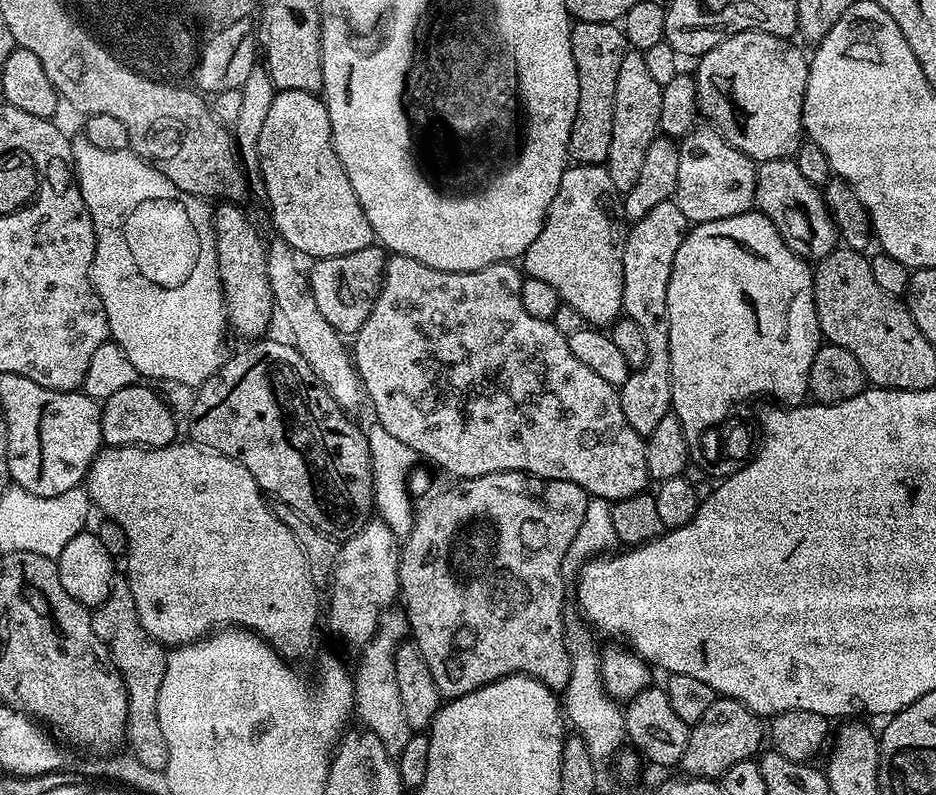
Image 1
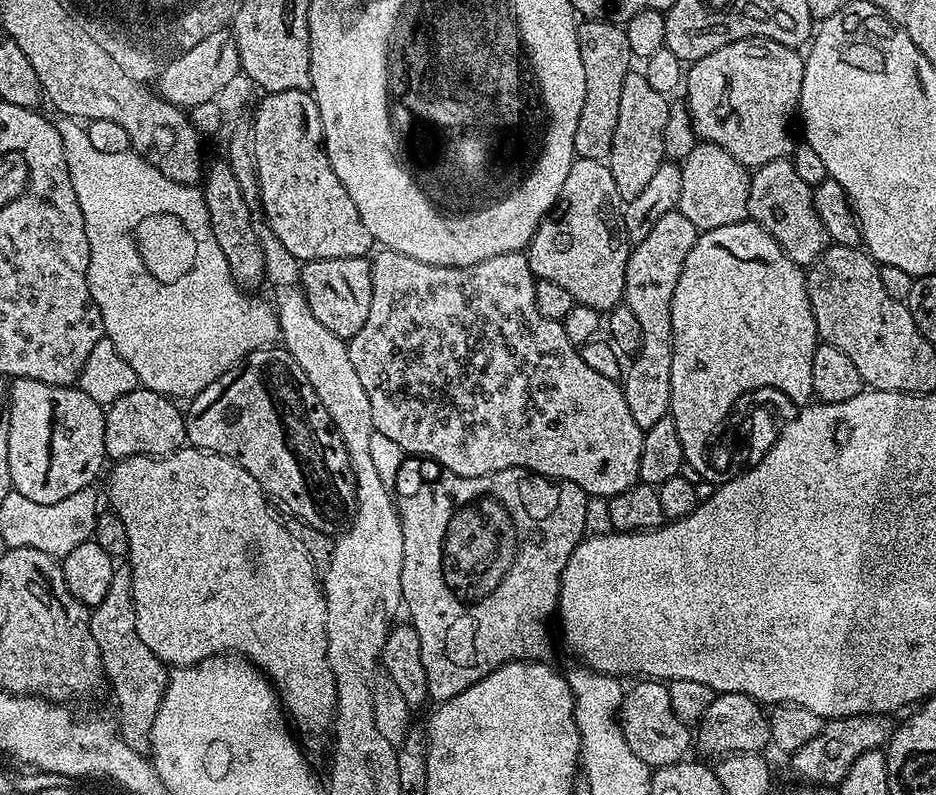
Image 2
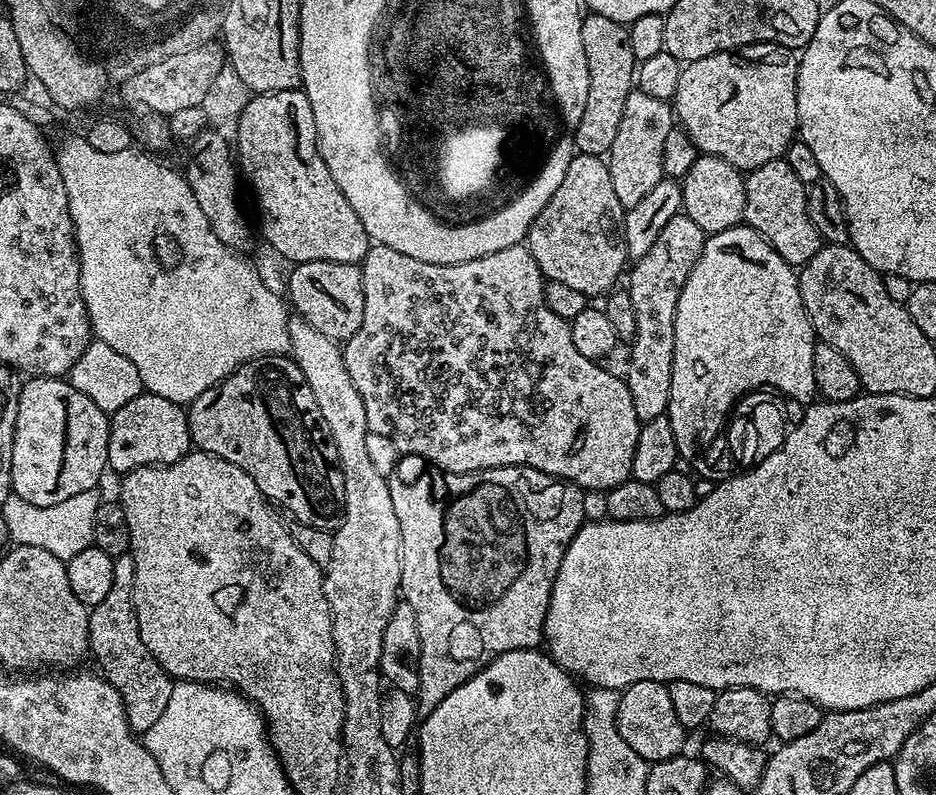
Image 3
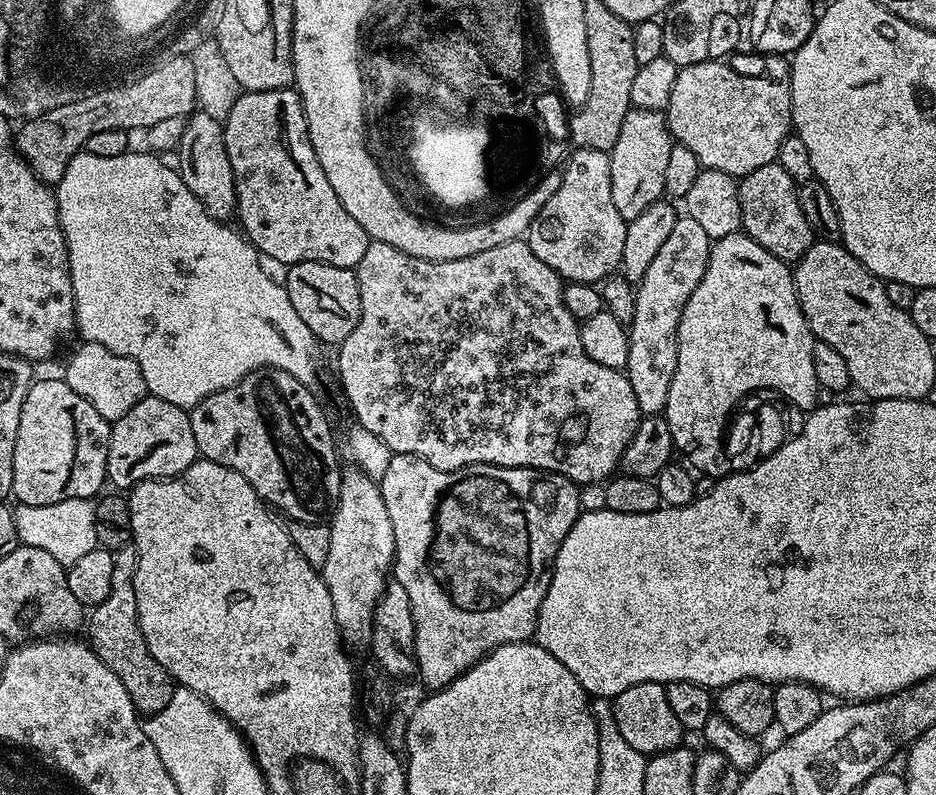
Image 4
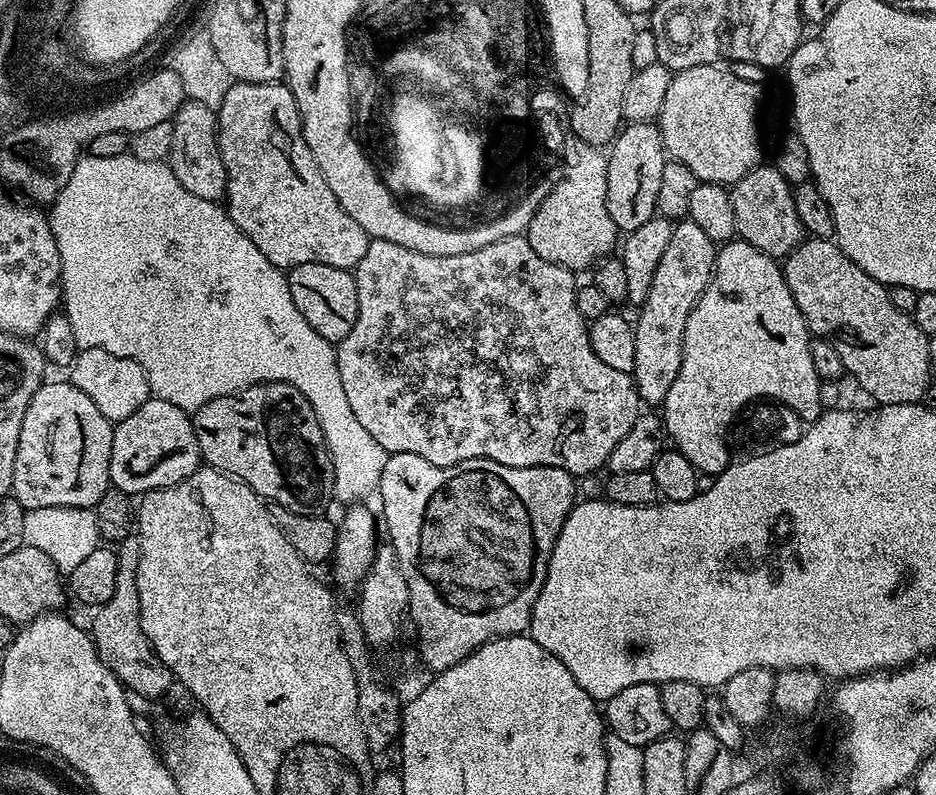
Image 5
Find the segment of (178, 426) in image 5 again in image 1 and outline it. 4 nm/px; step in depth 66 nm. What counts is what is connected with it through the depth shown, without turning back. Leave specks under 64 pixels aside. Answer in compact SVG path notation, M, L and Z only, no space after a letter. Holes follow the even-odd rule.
M137 382L115 391L103 401L100 410L102 441L110 448L161 448L173 443L176 436L176 420L168 404L147 383Z

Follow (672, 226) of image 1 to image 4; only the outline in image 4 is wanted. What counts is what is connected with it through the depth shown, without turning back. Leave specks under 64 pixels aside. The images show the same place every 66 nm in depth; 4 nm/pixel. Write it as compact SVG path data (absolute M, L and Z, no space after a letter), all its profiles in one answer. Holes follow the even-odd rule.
M687 214L681 215L658 255L650 261L646 274L642 274L639 284L635 285L634 318L627 325L630 354L623 371L630 382L630 390L634 390L638 410L644 416L659 416L666 406L670 382L674 382L674 370L678 366L678 322L690 294L694 294L694 286L698 286L702 274L706 274L712 246L713 241L702 231L702 226Z

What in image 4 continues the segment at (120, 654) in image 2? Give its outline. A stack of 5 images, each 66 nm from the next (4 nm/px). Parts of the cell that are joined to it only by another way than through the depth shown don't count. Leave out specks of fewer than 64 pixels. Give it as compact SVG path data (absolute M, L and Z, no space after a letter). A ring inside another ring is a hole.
M130 542L124 544L112 552L112 557L114 558L114 575L110 581L110 594L107 596L106 602L97 604L91 609L86 620L89 636L87 639L90 641L90 647L98 654L98 658L102 662L106 662L106 666L110 666L110 670L114 670L114 674L118 674L118 682L122 682L122 686L126 686L126 694L130 694L137 713L141 717L147 718L161 712L166 706L166 702L170 702L174 691L174 681L168 671L156 661L154 654L150 654L146 642L142 638L142 630L138 626L138 602L134 598L136 547Z

